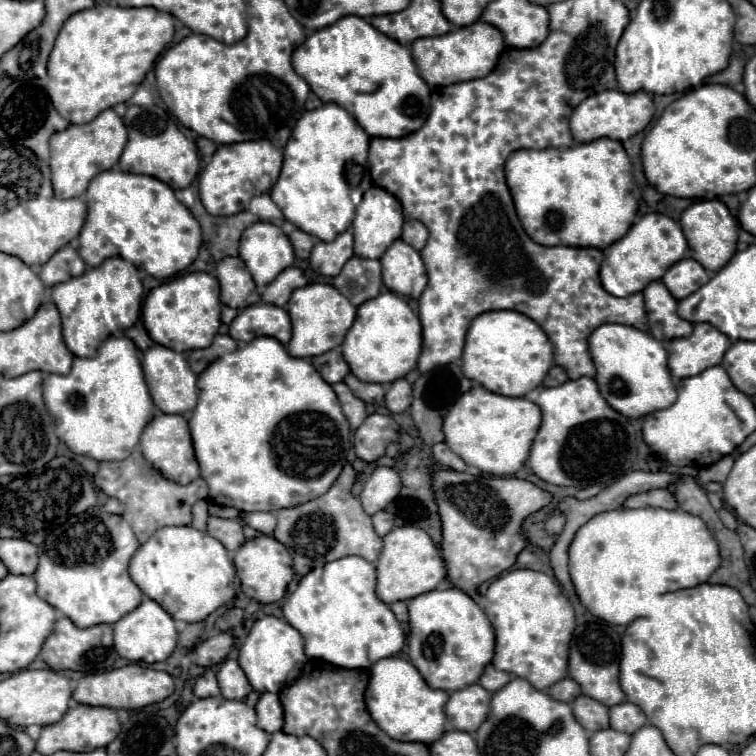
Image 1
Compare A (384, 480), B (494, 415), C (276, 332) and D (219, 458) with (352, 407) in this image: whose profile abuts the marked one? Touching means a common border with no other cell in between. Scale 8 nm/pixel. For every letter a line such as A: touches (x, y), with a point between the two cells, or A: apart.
A: apart
B: apart
C: apart
D: touches (341, 408)

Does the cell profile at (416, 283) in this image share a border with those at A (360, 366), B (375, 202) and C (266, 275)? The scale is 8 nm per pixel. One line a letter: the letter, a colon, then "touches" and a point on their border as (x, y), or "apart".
A: touches (397, 293)
B: touches (388, 246)
C: apart

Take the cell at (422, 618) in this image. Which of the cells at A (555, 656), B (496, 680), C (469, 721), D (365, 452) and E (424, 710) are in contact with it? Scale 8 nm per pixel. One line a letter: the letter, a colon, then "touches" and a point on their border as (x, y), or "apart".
A: touches (494, 631)
B: touches (483, 671)
C: touches (465, 686)
D: apart
E: touches (421, 675)

